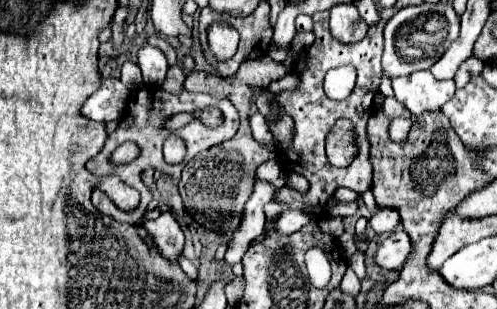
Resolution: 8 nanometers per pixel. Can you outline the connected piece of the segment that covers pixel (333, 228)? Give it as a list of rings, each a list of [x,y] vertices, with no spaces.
[[[323,218],[319,222],[319,228],[323,232],[329,232],[329,234],[335,234],[335,238],[339,238],[343,234],[343,222],[341,218]]]

